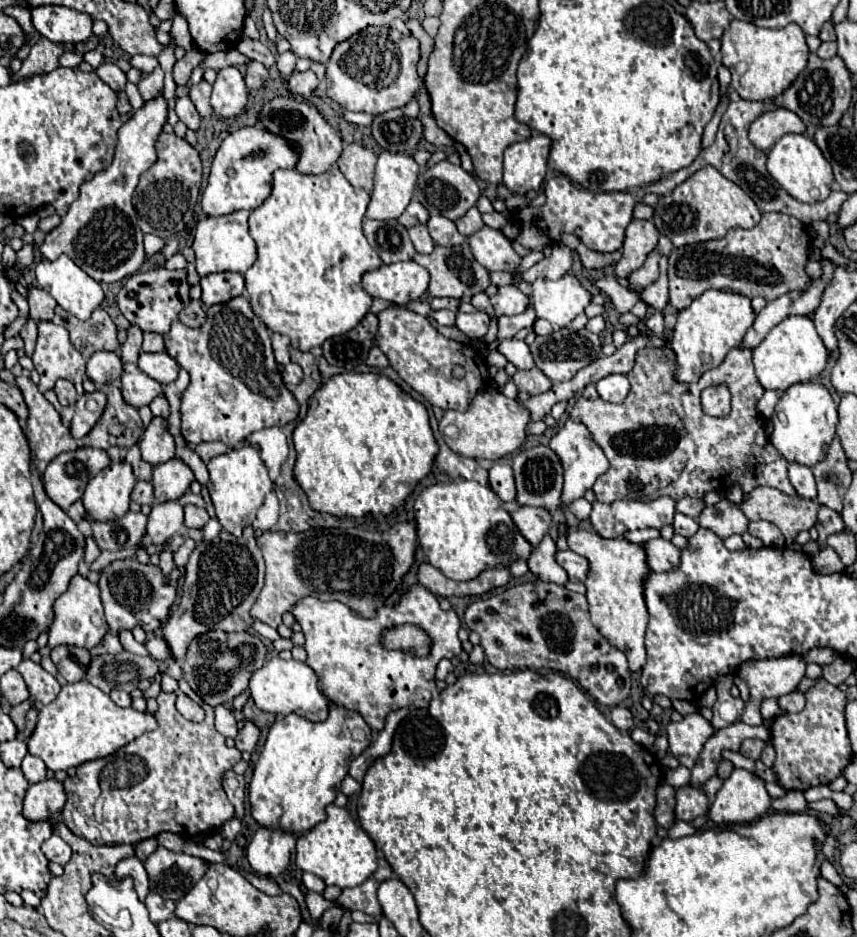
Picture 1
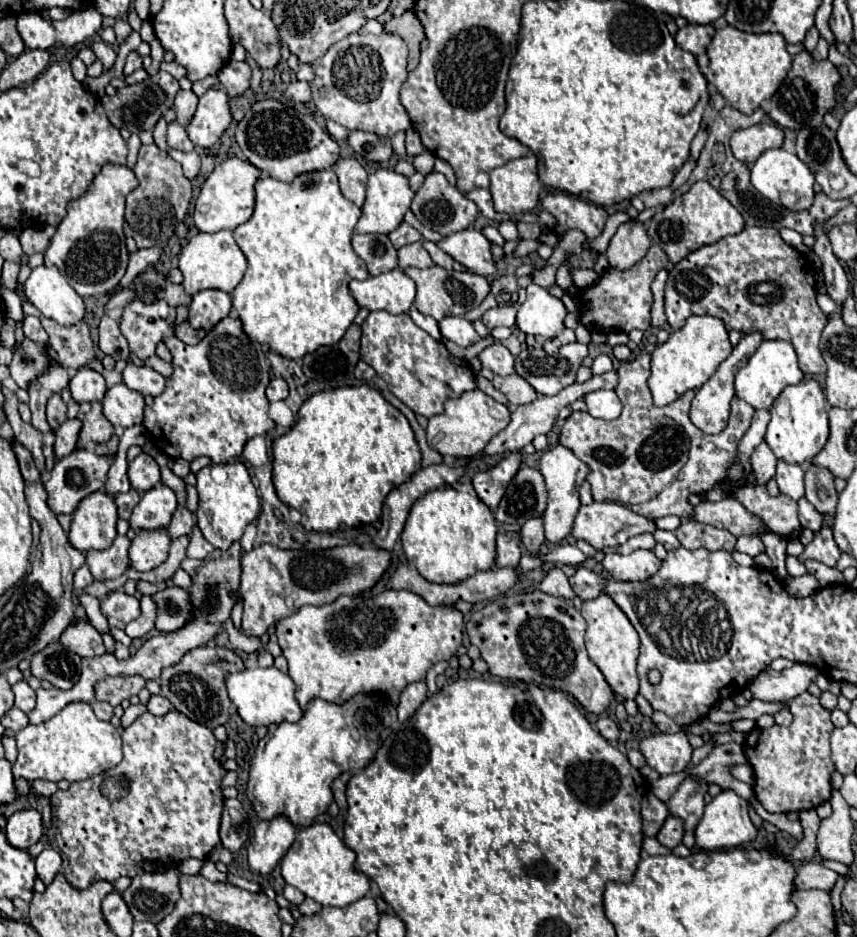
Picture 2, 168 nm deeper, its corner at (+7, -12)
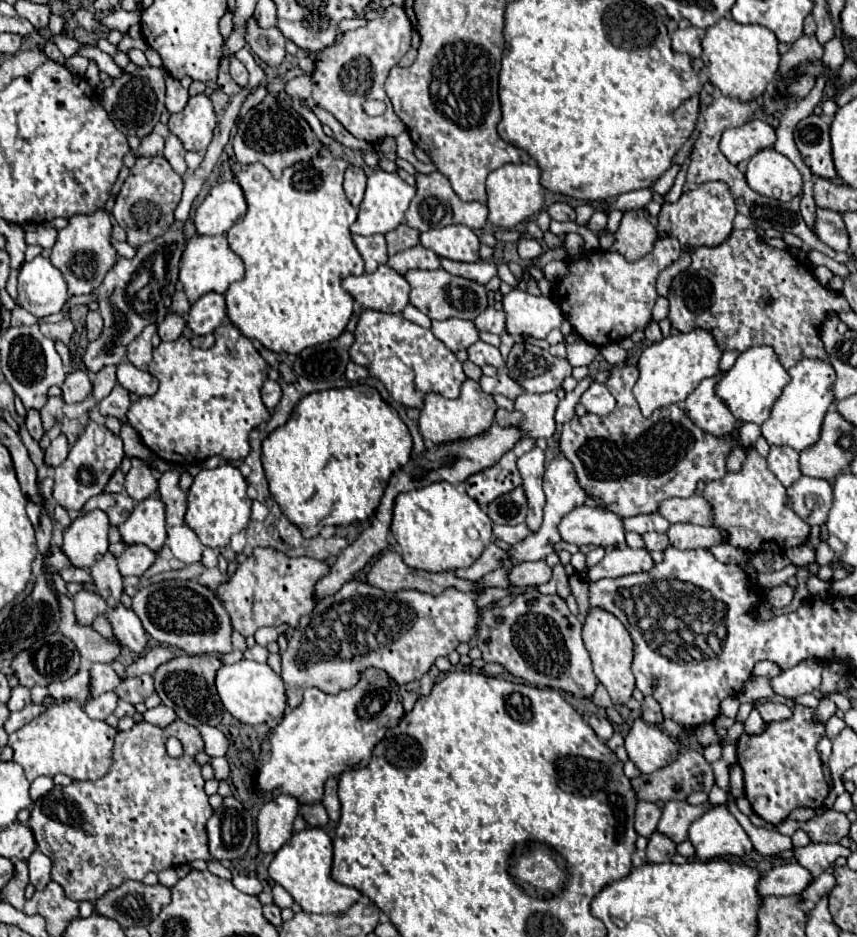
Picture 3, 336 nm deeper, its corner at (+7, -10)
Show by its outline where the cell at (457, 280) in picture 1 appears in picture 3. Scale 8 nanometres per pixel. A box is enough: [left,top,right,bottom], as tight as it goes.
[405,268,487,320]

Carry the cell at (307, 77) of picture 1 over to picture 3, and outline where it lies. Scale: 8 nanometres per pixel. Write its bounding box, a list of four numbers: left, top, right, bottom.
[285,74,311,100]

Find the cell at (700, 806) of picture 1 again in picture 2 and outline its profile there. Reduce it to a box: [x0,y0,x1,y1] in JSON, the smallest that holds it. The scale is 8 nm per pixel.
[657,816,685,848]

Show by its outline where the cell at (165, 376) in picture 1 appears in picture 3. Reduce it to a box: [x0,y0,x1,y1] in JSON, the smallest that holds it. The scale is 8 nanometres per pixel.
[117,362,157,396]

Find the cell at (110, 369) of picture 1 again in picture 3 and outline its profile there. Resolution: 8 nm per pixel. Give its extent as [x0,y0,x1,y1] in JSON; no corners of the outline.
[61,370,93,404]

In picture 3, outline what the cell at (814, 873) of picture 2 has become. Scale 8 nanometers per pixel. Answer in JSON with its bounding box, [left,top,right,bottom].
[757,862,811,896]

